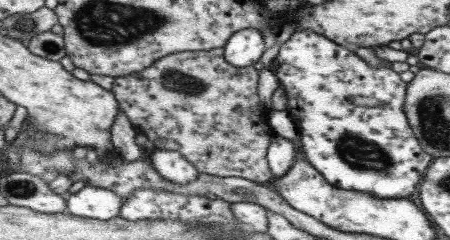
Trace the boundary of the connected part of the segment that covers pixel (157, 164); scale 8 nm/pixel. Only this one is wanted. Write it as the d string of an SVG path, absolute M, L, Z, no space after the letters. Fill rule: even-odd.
M155 149L151 154L151 160L155 170L165 180L171 180L173 184L179 184L179 186L193 182L200 174L190 162L183 159L177 152Z

